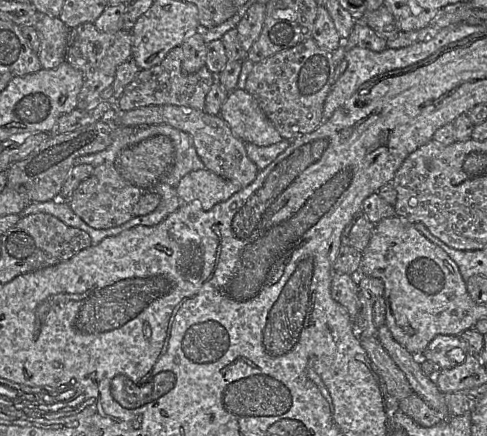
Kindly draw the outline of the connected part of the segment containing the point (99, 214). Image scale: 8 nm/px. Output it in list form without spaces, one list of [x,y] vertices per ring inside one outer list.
[[[113,163],[94,167],[89,178],[82,181],[74,191],[69,206],[87,225],[95,229],[107,229],[122,225],[134,217],[134,207],[143,191],[126,181]]]

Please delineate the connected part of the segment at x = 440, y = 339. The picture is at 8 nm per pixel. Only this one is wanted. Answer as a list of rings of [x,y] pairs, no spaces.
[[[439,334],[417,357],[434,363],[439,370],[445,370],[463,363],[467,354],[466,346],[459,336]]]

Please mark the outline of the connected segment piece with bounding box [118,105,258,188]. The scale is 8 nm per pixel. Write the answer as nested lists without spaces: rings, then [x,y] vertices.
[[[176,105],[146,106],[118,112],[118,125],[137,127],[140,125],[170,125],[186,132],[192,139],[195,150],[205,168],[241,188],[246,187],[256,178],[257,166],[249,159],[244,142],[234,135],[227,123],[216,115],[209,115],[202,110]]]

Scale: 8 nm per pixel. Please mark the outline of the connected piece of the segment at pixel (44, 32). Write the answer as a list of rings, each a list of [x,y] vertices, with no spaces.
[[[38,12],[35,26],[40,41],[37,56],[44,69],[58,67],[65,60],[65,51],[70,28],[58,17]]]

